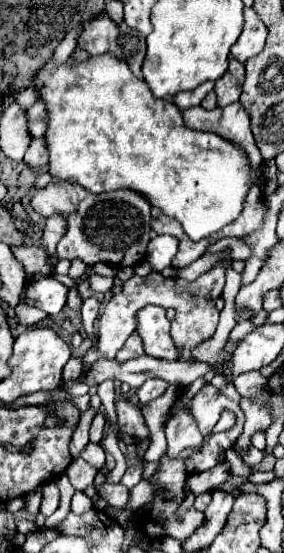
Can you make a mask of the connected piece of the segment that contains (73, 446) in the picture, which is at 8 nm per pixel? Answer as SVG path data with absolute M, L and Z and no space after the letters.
M98 395L91 396L91 407L80 415L78 427L73 433L72 439L69 444L69 451L73 458L79 457L84 447L89 442L89 429L91 422L95 416L96 410L101 407L101 400Z

